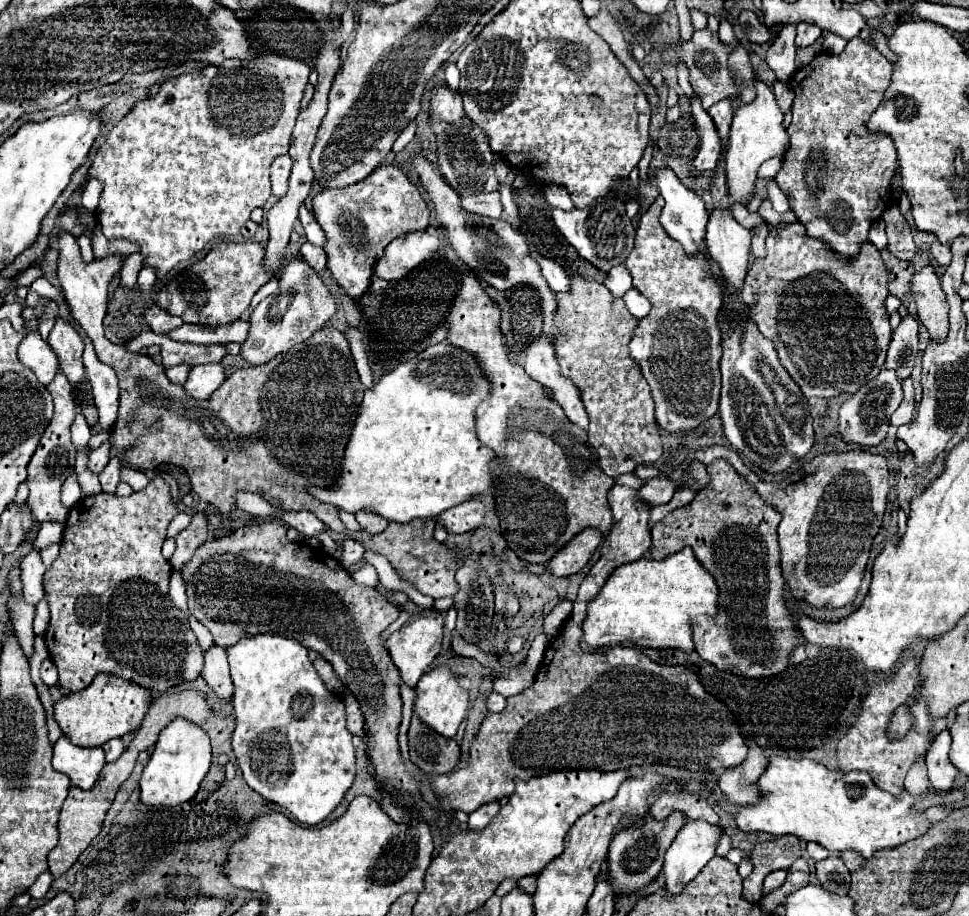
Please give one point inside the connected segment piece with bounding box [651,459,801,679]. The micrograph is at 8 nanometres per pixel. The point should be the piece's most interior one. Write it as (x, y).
(733, 532)

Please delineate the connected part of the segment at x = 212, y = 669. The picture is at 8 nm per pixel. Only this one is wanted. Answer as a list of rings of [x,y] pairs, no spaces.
[[[213,647],[213,649],[205,651],[203,679],[207,681],[207,685],[217,693],[217,697],[223,703],[231,701],[233,683],[229,677],[229,663],[227,663],[227,653],[223,647]]]

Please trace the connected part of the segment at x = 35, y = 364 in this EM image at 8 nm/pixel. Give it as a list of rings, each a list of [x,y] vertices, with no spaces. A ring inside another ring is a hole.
[[[37,331],[29,333],[19,345],[19,359],[25,367],[35,371],[43,385],[49,385],[49,381],[59,373],[59,359],[55,357],[55,351]]]

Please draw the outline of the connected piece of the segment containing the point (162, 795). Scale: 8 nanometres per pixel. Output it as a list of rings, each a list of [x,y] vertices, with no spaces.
[[[179,717],[159,733],[151,759],[139,779],[141,801],[149,807],[175,807],[185,801],[191,801],[209,767],[211,767],[211,745],[207,733],[201,727],[193,725],[191,721]]]

